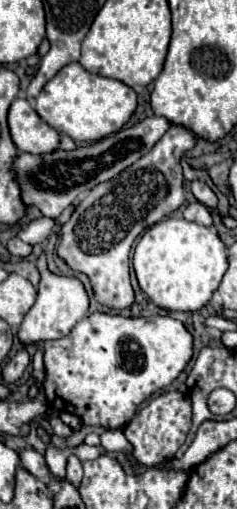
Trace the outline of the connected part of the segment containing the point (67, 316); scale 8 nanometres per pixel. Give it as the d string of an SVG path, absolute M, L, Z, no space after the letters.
M44 252L37 259L36 266L38 270L41 270L39 296L37 296L37 302L33 304L33 308L25 314L25 318L17 330L17 338L23 344L39 344L39 342L67 336L71 332L71 328L87 314L87 308L89 308L89 296L87 296L83 284L77 278L65 278L65 276L55 276L55 274L47 272Z

